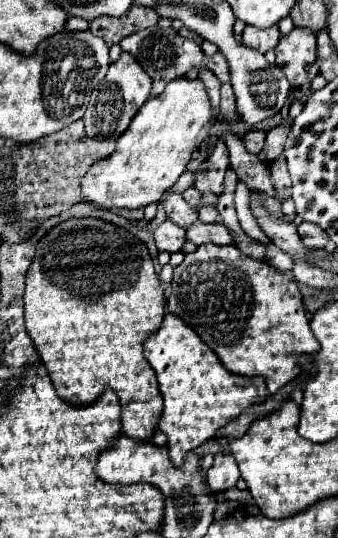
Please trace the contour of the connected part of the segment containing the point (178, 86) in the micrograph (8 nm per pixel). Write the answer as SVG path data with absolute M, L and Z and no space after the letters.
M175 79L167 83L165 91L151 97L131 121L131 127L117 139L117 149L93 163L81 181L83 199L97 207L145 207L157 203L169 187L175 185L179 175L185 171L195 149L207 139L215 125L213 107L205 83L197 79Z

